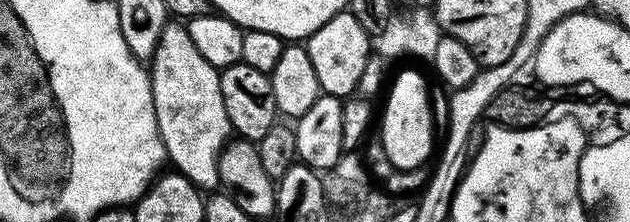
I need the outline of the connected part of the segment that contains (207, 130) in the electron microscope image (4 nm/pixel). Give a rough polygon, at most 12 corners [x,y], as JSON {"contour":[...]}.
{"contour":[[170,22],[150,61],[171,167],[220,184],[233,135],[218,69]]}

